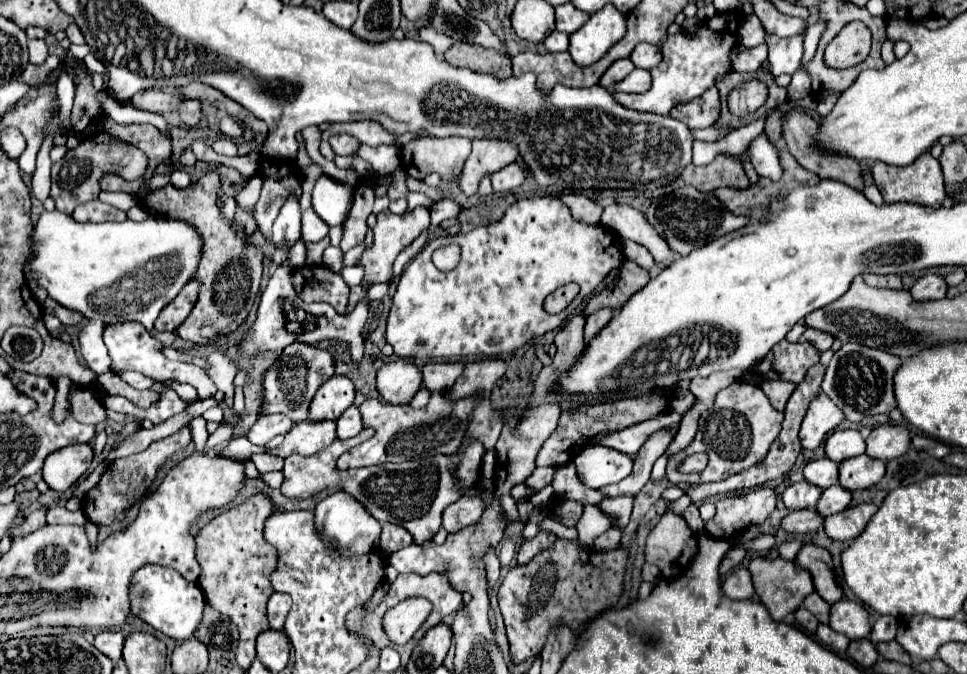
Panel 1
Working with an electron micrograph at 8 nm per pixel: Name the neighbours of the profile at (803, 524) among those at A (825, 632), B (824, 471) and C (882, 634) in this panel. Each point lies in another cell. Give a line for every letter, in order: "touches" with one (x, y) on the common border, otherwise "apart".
A: apart
B: apart
C: apart

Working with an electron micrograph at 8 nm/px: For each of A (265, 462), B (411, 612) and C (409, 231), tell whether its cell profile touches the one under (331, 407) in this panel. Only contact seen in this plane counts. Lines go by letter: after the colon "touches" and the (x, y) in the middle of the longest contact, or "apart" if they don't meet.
A: apart
B: apart
C: apart

